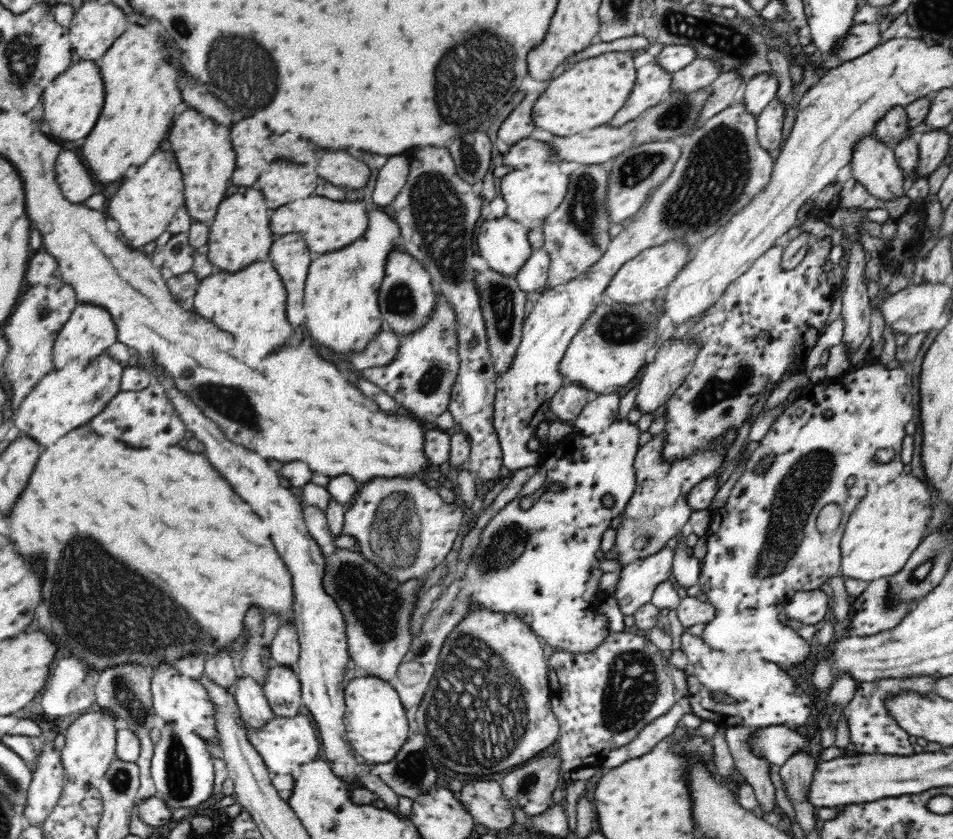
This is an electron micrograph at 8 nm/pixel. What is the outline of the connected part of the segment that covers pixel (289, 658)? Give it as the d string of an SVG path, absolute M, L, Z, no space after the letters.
M284 623L277 630L271 644L272 664L290 668L296 673L300 656L297 627Z

